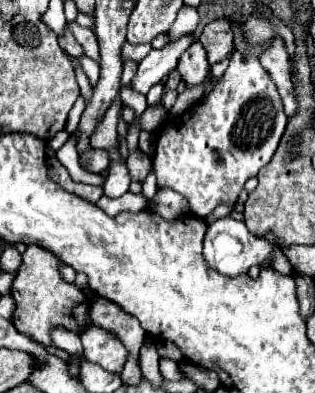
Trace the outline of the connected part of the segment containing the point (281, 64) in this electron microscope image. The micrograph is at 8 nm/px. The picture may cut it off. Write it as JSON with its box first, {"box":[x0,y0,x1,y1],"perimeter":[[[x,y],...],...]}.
{"box":[261,38,299,118],"perimeter":[[[281,38],[273,40],[273,44],[267,50],[261,52],[261,64],[271,72],[273,80],[279,88],[287,118],[293,118],[299,104],[297,104],[297,98],[295,98],[293,80],[291,80],[289,70],[287,70],[289,68],[289,58],[287,58],[287,52],[285,52],[285,42]]]}

